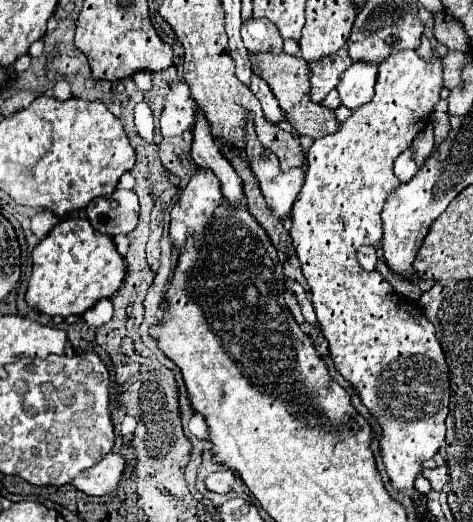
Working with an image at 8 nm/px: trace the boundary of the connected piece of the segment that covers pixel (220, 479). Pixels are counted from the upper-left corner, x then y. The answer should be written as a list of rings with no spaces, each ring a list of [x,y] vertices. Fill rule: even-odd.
[[[225,470],[225,472],[215,472],[211,476],[205,478],[205,486],[213,492],[219,492],[219,494],[227,494],[233,490],[235,486],[235,474],[231,470]]]

